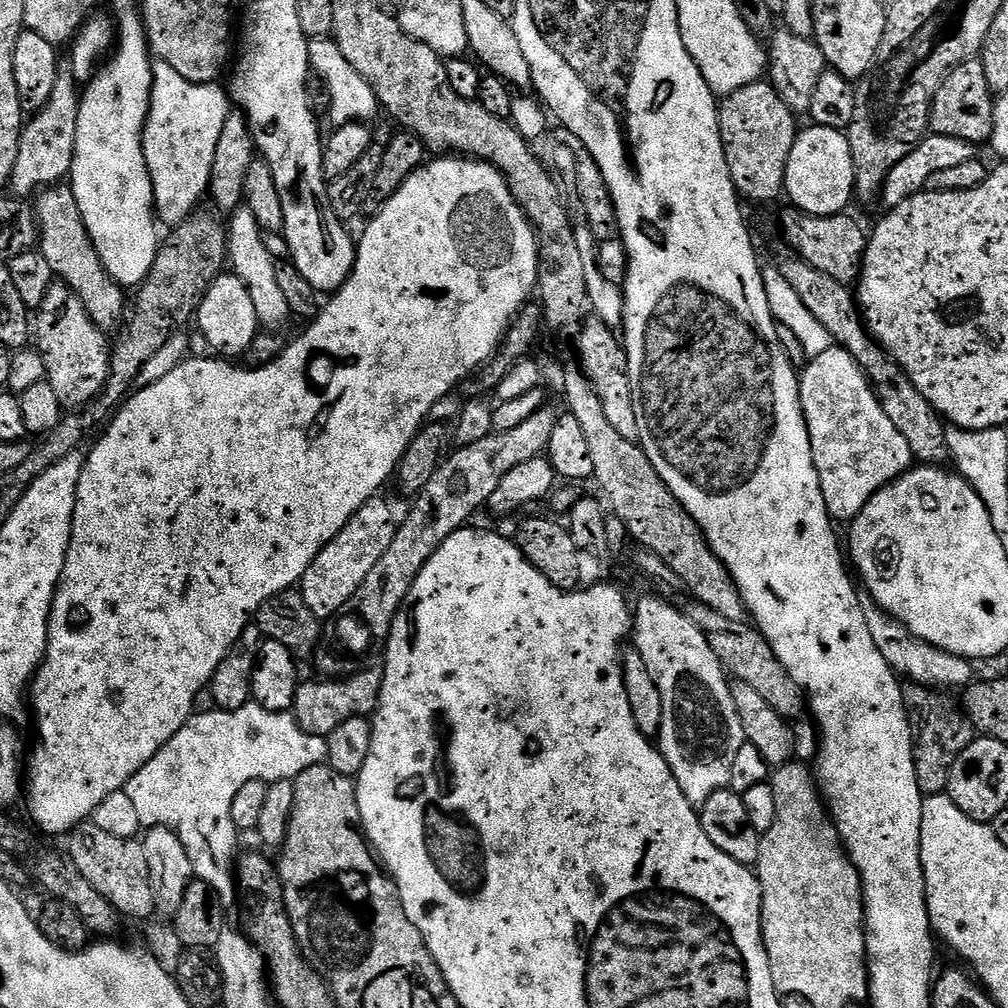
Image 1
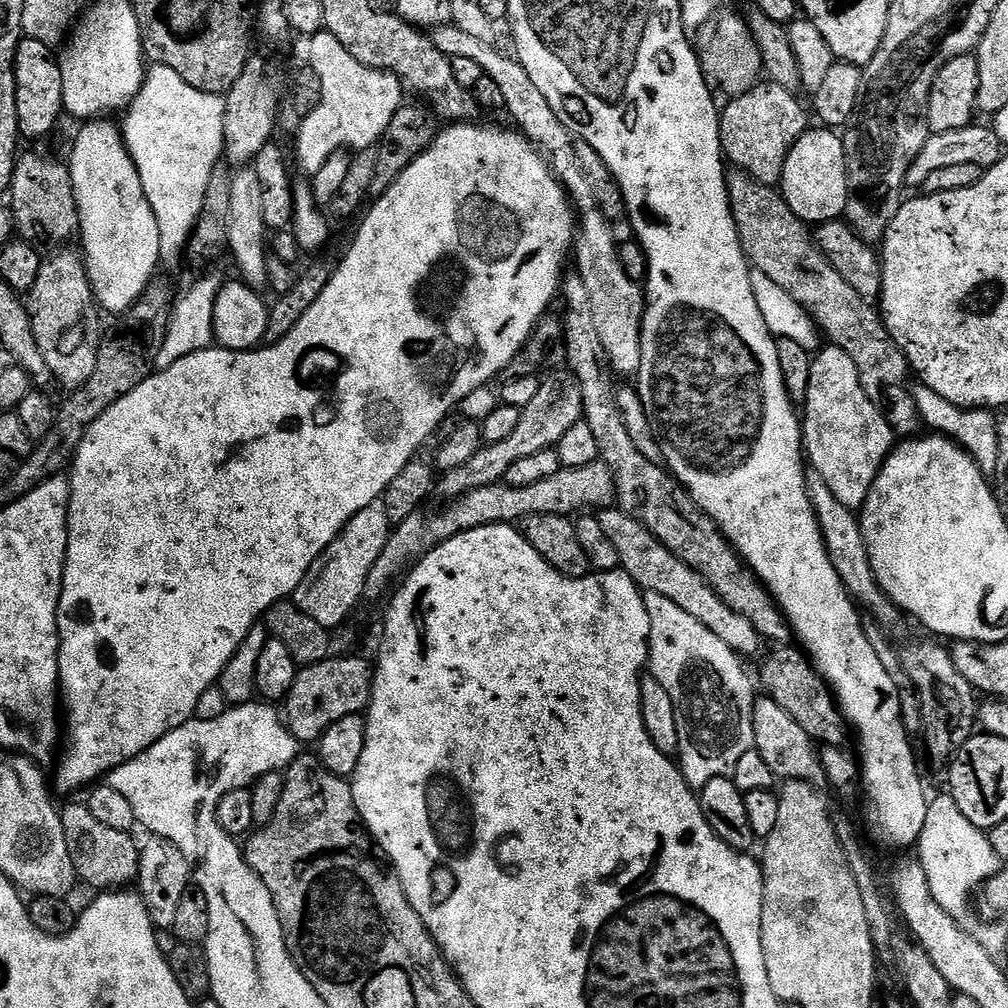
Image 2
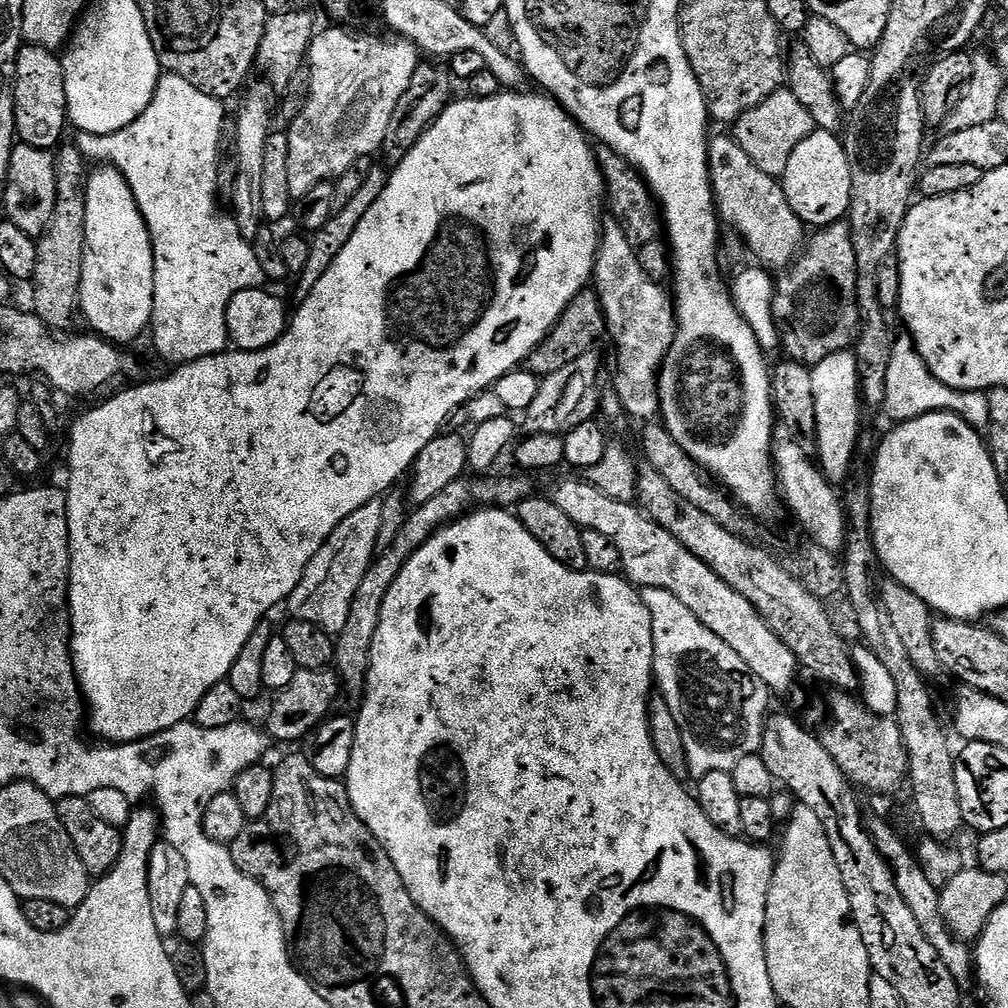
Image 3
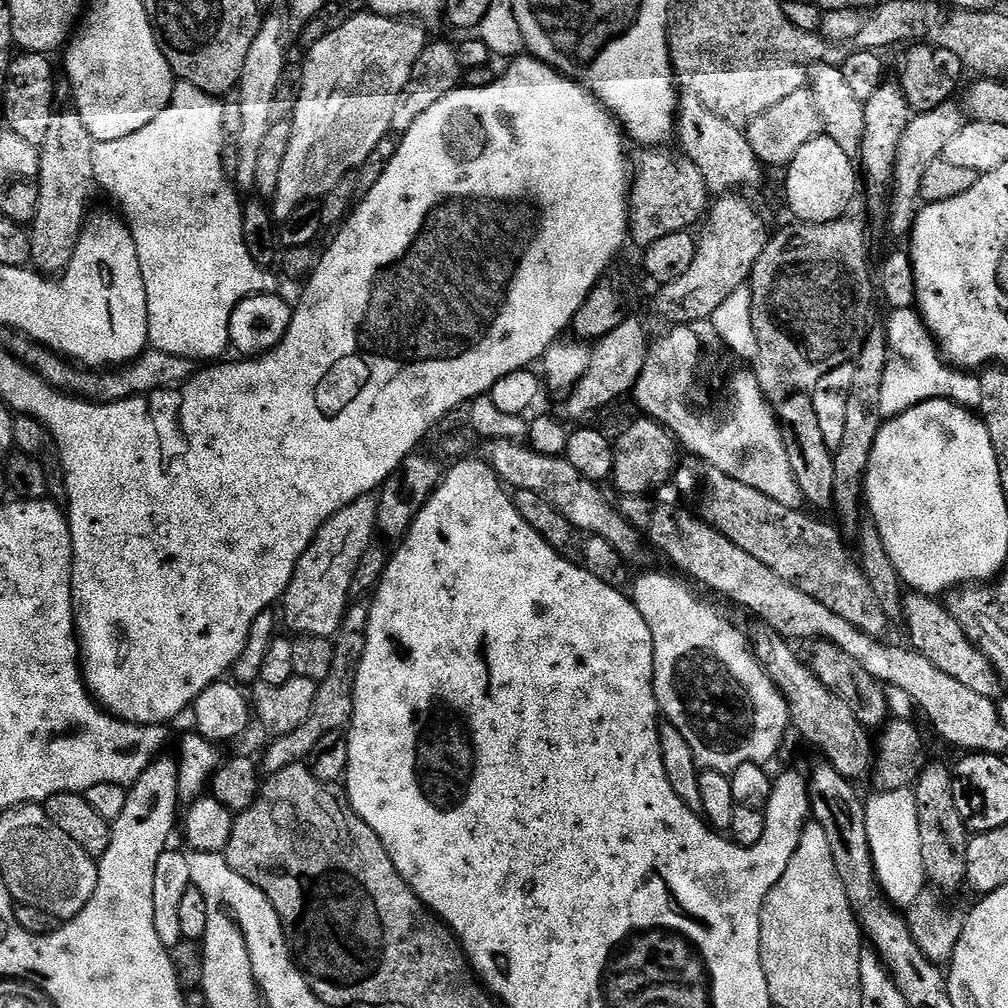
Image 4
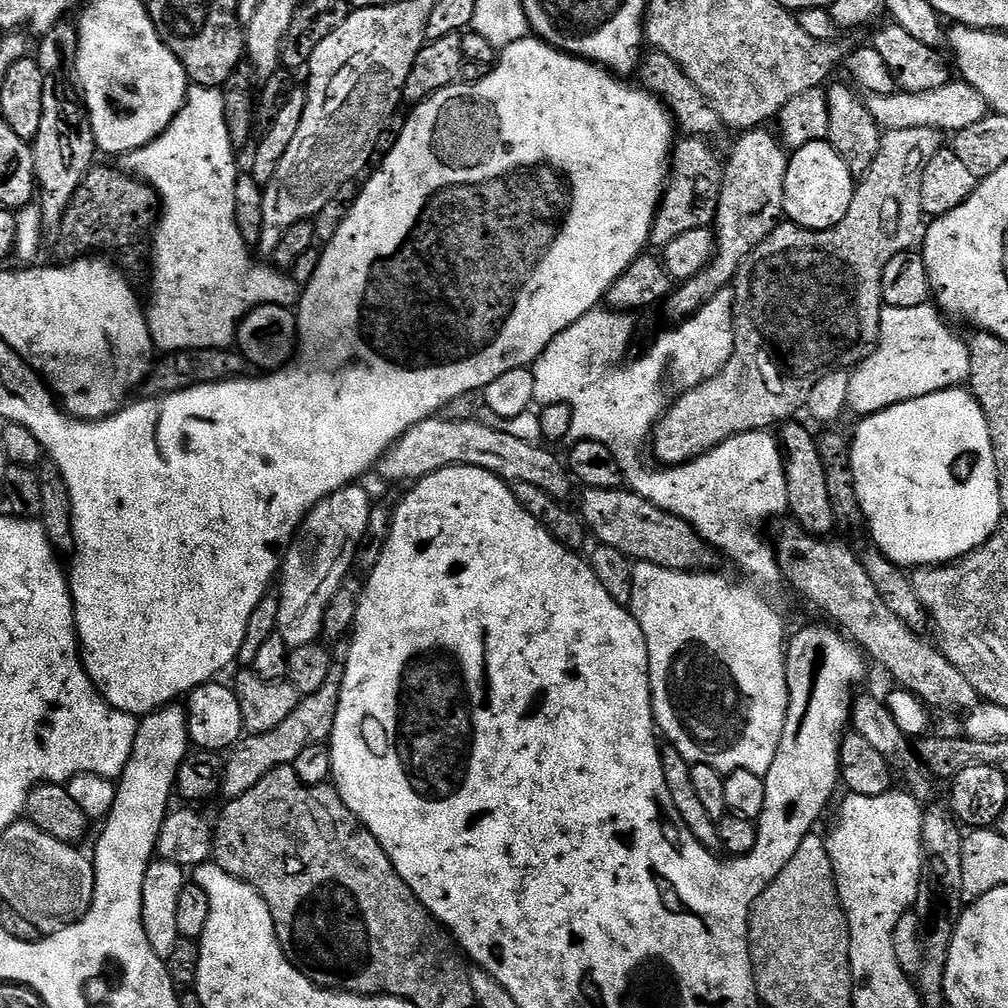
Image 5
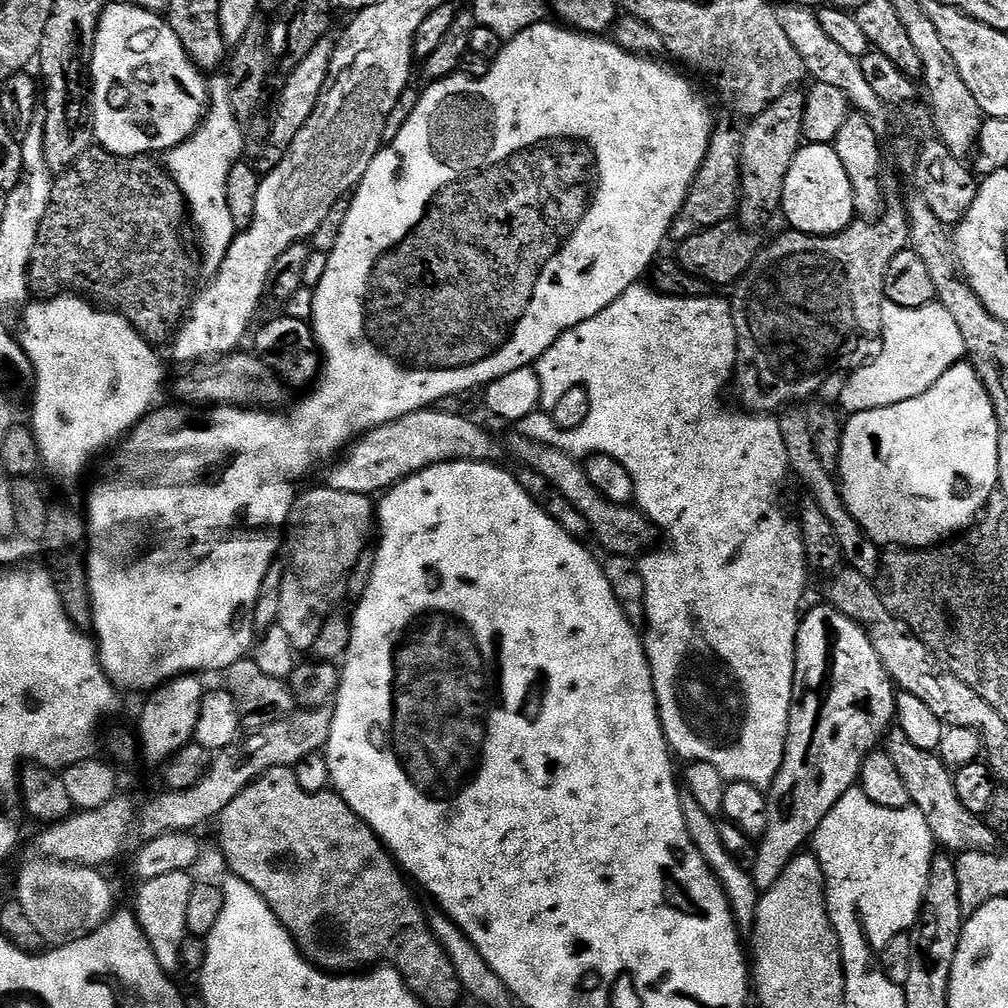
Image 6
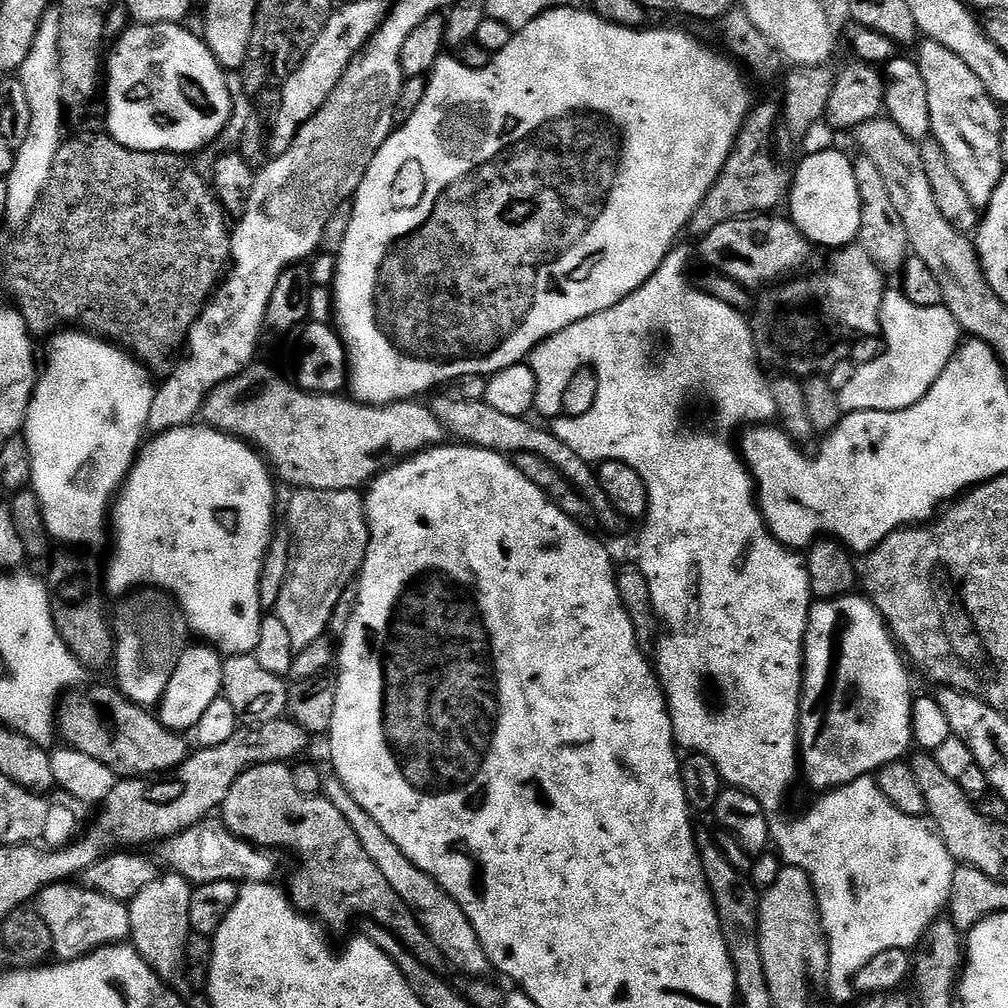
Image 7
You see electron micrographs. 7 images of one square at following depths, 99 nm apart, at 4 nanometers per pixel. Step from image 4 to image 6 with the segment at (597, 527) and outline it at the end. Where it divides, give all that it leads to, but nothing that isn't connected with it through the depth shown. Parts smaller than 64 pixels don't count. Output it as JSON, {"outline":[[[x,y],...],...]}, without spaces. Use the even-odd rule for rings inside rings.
{"outline":[[[433,406],[378,426],[353,440],[347,451],[331,465],[327,487],[346,490],[346,494],[375,497],[435,464],[449,464],[455,460],[495,461],[500,448],[502,452],[502,444],[474,421],[467,416],[442,414]]]}

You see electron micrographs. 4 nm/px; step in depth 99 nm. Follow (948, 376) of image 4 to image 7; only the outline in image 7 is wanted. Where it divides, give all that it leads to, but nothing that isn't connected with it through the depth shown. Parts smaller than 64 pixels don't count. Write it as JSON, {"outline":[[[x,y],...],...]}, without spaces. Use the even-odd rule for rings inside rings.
{"outline":[[[885,291],[882,310],[880,311],[880,330],[882,333],[882,351],[870,362],[859,365],[850,378],[840,389],[840,399],[845,413],[849,412],[897,412],[906,410],[917,404],[924,395],[938,382],[942,370],[950,362],[957,348],[962,343],[962,333],[956,319],[950,310],[943,306],[914,306],[910,298],[906,298],[903,291]]]}

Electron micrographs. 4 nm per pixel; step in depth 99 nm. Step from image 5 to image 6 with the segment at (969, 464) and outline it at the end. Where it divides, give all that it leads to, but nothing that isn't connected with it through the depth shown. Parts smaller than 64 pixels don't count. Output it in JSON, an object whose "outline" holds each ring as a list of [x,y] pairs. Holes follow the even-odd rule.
{"outline":[[[971,363],[955,364],[953,368],[946,370],[946,374],[942,374],[942,378],[938,378],[938,382],[934,382],[934,386],[930,386],[930,390],[926,390],[926,394],[918,394],[918,398],[910,398],[906,402],[898,402],[894,406],[886,406],[878,410],[857,412],[847,417],[838,465],[838,483],[844,493],[844,504],[850,510],[850,514],[864,527],[864,532],[869,538],[881,546],[903,546],[906,548],[935,546],[945,538],[955,537],[971,528],[987,508],[988,501],[993,499],[1000,482],[998,474],[999,437],[1000,427],[994,410],[994,402],[986,390],[982,378],[978,378]]]}

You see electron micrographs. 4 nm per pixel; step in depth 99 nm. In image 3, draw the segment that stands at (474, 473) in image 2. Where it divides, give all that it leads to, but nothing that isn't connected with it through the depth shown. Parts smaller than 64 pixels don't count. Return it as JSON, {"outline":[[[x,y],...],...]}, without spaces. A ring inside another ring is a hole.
{"outline":[[[595,351],[582,354],[582,358],[570,362],[570,366],[562,366],[562,370],[539,381],[534,402],[530,403],[523,417],[524,424],[522,420],[525,433],[563,436],[565,432],[574,430],[574,426],[582,426],[582,422],[593,419],[599,413],[602,388],[599,388],[600,360],[596,355]]]}

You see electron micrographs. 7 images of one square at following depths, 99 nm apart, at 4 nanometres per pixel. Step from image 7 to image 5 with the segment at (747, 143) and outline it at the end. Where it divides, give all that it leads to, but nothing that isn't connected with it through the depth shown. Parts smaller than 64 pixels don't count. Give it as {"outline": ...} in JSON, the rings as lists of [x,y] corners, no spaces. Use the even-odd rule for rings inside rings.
{"outline":[[[688,136],[673,147],[670,157],[670,175],[660,197],[660,207],[648,235],[651,247],[662,250],[674,238],[679,238],[690,230],[709,227],[716,219],[720,202],[720,187],[724,182],[722,160],[716,157],[707,139],[699,136]]]}

